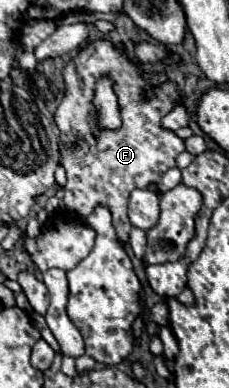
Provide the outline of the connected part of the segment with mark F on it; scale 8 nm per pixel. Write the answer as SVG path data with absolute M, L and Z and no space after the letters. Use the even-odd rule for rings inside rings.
M105 38L81 46L79 54L61 72L65 80L65 96L57 106L53 120L59 128L61 166L67 172L67 184L63 188L65 206L75 216L89 216L97 206L109 208L117 240L125 244L131 230L131 222L127 218L127 200L131 190L145 190L149 184L157 184L161 176L175 166L177 154L185 150L183 138L161 126L163 116L177 106L177 84L163 82L149 90L145 76L141 74L141 64L131 60L123 46ZM103 76L111 78L119 100L121 128L117 130L101 130L95 124L97 110L93 106L93 92L97 80Z

